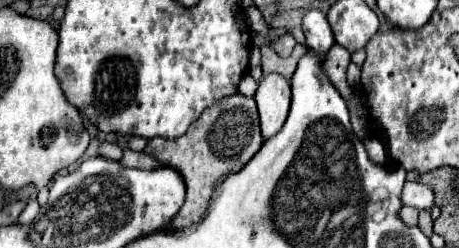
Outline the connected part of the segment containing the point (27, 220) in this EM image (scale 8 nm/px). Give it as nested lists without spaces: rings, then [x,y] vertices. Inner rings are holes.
[[[37,200],[30,201],[30,203],[28,203],[24,211],[19,216],[17,222],[21,225],[30,225],[30,223],[32,223],[32,221],[34,221],[36,218],[39,209],[40,205]]]

